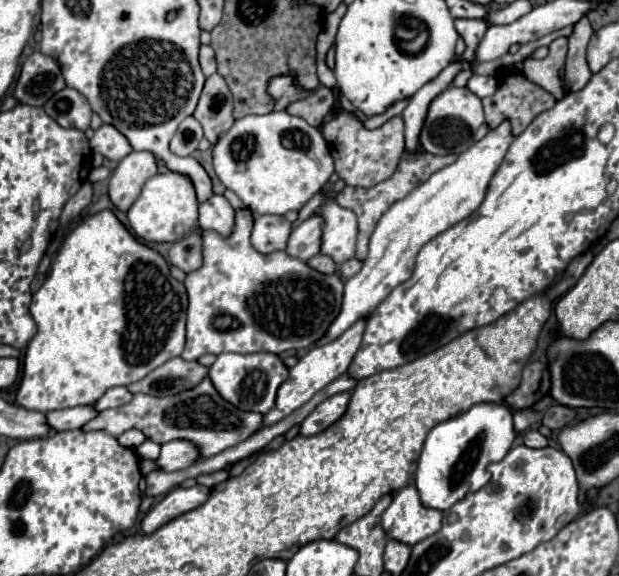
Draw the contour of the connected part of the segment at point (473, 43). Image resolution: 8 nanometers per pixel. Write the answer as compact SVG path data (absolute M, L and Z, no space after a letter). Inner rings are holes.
M456 20L456 30L466 42L466 50L462 56L456 58L456 62L468 62L470 68L476 68L476 46L482 42L488 24L484 20Z

